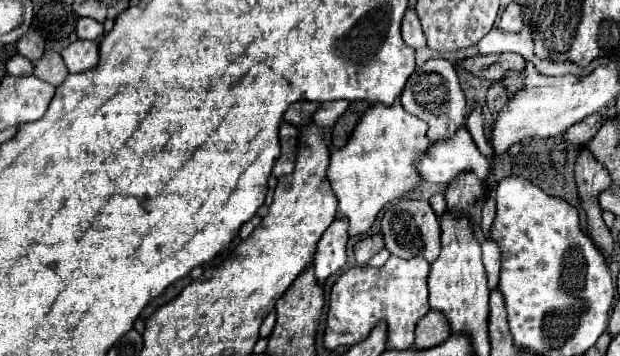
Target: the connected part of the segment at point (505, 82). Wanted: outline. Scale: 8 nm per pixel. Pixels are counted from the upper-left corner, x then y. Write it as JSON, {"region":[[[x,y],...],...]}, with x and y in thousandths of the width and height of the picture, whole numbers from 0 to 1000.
{"region":[[[839,197],[839,202],[816,202],[813,219],[806,225],[806,236],[813,242],[813,253],[819,264],[832,264],[835,253],[845,247],[845,197]]]}

